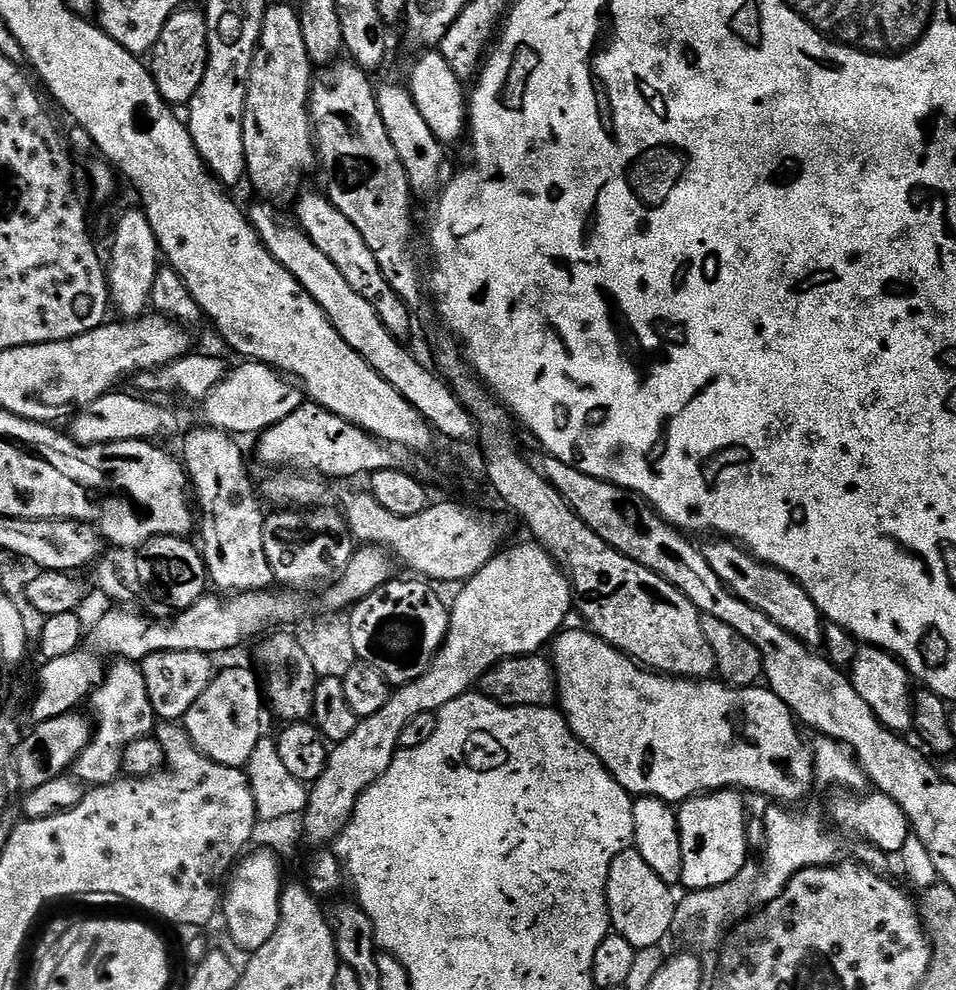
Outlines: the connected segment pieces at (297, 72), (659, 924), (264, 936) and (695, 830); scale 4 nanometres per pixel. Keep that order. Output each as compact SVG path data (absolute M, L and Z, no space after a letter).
M276 2L269 3L266 14L264 15L264 25L262 26L262 34L260 35L260 44L256 48L254 54L254 62L252 63L252 69L250 70L250 78L248 79L248 93L246 94L246 106L243 108L244 113L244 153L246 154L246 166L248 171L246 173L247 183L252 183L252 188L257 192L257 197L267 198L269 201L277 202L283 196L289 196L289 198L297 195L300 183L311 174L312 171L317 171L318 168L318 153L314 143L314 137L312 134L312 120L308 117L308 93L310 91L310 85L314 79L314 65L312 60L308 57L308 51L306 50L306 42L302 39L302 26L300 25L300 13L295 7L292 8L288 4L276 4Z
M630 847L622 854L618 854L618 858L614 858L610 866L608 875L608 919L611 931L615 935L626 938L626 942L630 942L630 946L634 946L637 950L657 947L661 943L659 940L669 935L671 923L674 921L678 900L676 896L672 897L672 892L673 889L667 882L658 878L658 874L654 874L650 866L646 866L646 858L638 854L635 847Z
M256 850L253 856L245 855L238 867L231 873L222 896L222 920L228 923L232 940L248 954L259 953L266 942L278 930L280 921L280 895L286 887L286 879L280 873L281 858L275 851Z
M736 790L706 792L685 800L678 808L682 842L680 884L691 891L716 888L730 881L750 860L748 842L749 813L744 813L745 797Z

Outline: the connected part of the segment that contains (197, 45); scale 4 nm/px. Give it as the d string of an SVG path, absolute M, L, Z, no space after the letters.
M178 11L168 19L156 47L150 53L154 82L164 101L173 106L187 106L192 101L208 65L208 23L203 11L188 11Z

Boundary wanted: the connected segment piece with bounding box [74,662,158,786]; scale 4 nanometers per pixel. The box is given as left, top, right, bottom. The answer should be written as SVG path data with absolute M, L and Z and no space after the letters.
M116 662L107 669L104 680L92 691L91 719L94 731L89 744L82 750L74 765L75 779L84 786L111 784L121 775L124 766L124 751L130 742L152 736L158 724L150 694L146 690L144 673L136 662Z

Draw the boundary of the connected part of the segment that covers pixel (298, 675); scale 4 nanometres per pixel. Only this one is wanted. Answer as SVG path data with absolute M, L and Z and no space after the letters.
M271 636L264 638L269 640L259 641L260 649L256 652L255 667L262 677L263 695L267 703L268 700L272 703L273 710L284 719L284 722L311 721L314 690L318 677L312 660L307 657L305 645L292 636Z

